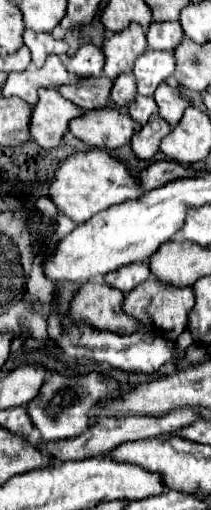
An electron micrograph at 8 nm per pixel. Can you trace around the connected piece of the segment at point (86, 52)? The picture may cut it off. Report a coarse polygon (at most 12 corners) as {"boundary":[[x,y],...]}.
{"boundary":[[82,44],[66,62],[72,76],[102,76],[102,50]]}

